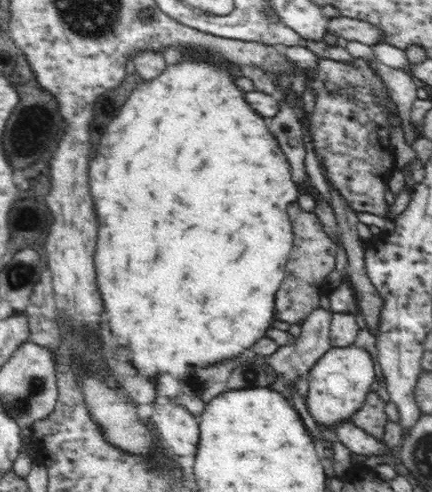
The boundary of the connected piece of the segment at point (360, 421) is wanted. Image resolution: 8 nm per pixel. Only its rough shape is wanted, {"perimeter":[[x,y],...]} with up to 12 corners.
{"perimeter":[[369,395],[351,415],[357,427],[381,442],[386,402]]}

